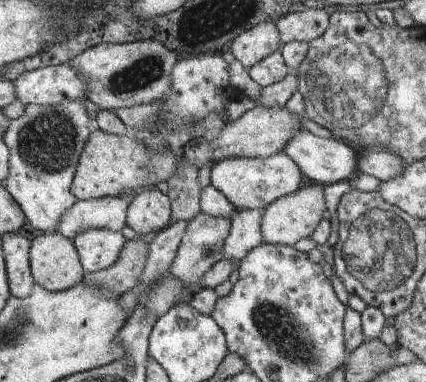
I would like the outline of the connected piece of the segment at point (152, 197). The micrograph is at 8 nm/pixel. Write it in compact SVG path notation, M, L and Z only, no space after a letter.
M148 189L139 191L130 202L126 219L129 227L141 235L167 228L171 221L170 197L161 191Z

